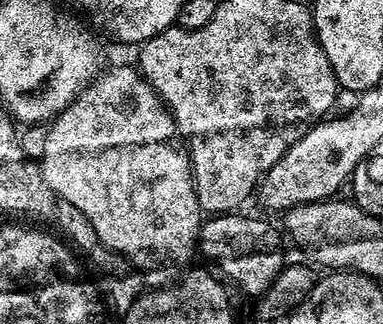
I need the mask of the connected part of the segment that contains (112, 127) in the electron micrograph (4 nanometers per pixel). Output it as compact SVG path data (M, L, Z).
M108 68L100 73L91 84L84 87L75 96L73 104L64 113L60 113L54 121L50 122L45 139L45 155L41 159L43 178L45 183L49 183L49 187L55 192L59 201L73 203L73 207L77 207L77 211L81 211L81 215L85 215L85 219L89 219L89 223L93 223L93 231L97 231L99 245L104 250L126 259L136 270L142 271L144 274L151 273L152 282L150 281L150 284L155 287L163 287L174 282L180 276L181 271L186 270L192 264L192 262L190 263L191 256L196 256L197 253L201 210L195 190L195 177L191 174L191 154L184 148L177 136L175 121L171 117L171 112L168 111L167 106L157 95L157 91L143 77L138 68L110 69Z

